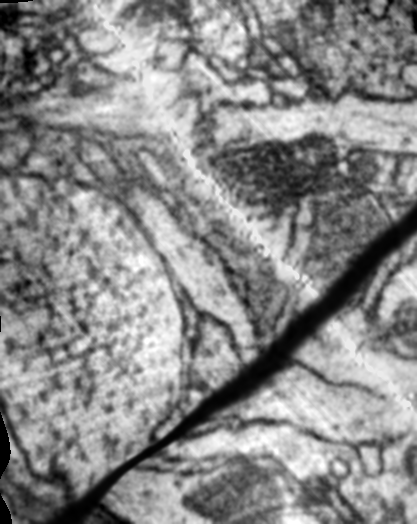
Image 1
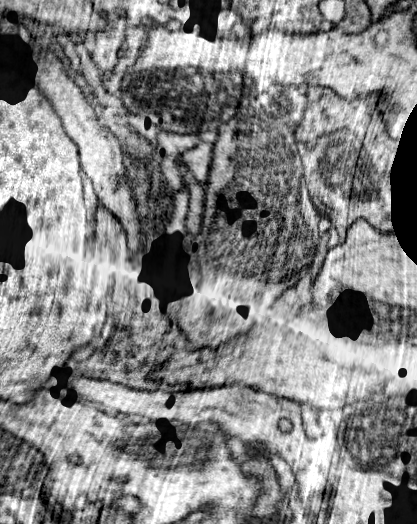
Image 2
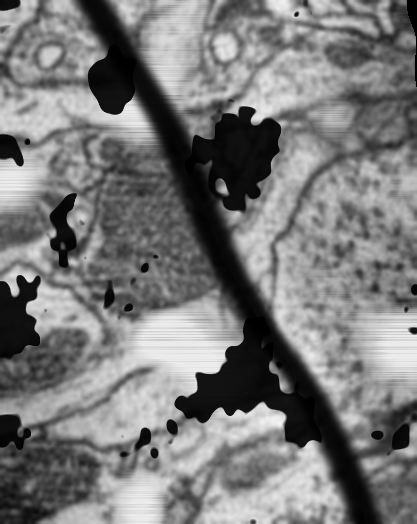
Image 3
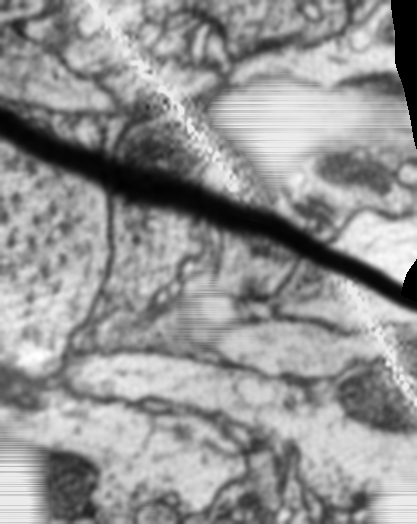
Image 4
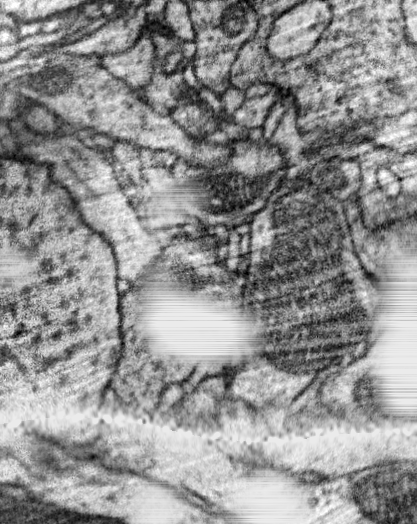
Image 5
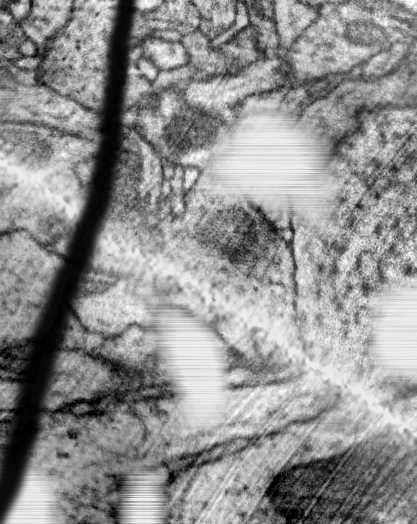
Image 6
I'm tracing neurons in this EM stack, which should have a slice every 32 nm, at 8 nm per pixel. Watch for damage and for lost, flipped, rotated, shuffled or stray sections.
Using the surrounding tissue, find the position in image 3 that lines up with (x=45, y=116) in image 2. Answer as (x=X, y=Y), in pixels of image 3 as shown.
(x=305, y=214)

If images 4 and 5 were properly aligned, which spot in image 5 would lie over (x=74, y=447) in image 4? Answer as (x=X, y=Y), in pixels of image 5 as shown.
(x=110, y=514)

